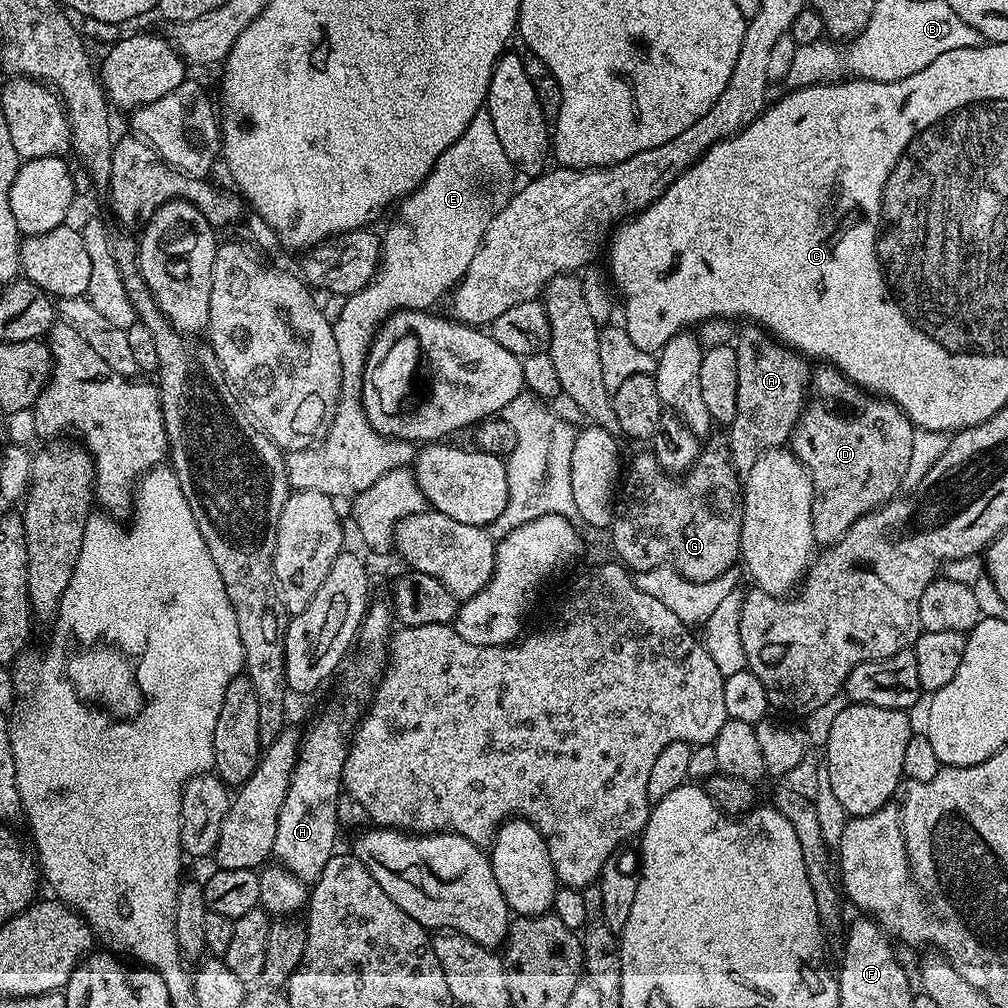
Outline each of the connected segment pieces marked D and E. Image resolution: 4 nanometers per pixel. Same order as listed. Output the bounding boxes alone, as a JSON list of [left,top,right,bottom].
[[790,366,916,545],[284,107,514,498]]

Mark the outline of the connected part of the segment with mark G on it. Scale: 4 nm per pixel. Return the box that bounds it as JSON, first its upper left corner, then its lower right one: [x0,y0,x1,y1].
[610,447,742,582]

